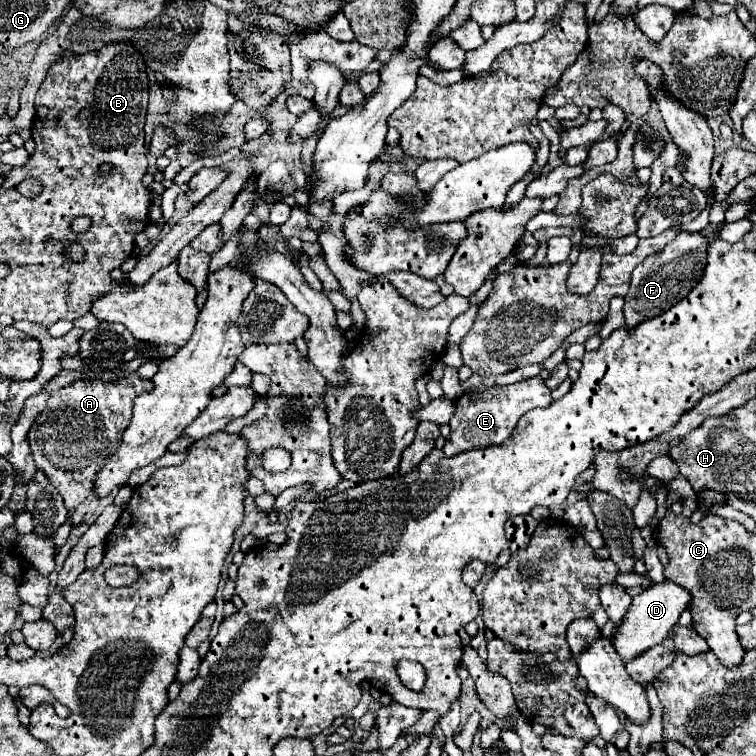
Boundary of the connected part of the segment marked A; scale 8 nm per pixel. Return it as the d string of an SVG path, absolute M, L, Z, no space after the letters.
M130 374L110 384L96 378L76 380L52 392L46 410L28 432L28 442L36 466L44 470L48 480L58 488L68 510L76 508L92 492L92 480L96 480L106 458L116 452L116 442L120 442L120 434L132 418L134 398L149 392L150 388L150 379Z

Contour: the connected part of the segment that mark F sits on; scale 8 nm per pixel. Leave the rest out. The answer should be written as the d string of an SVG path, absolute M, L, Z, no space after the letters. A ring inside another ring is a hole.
M682 232L662 252L648 256L642 264L638 264L634 268L630 290L624 296L626 298L626 306L624 306L624 316L626 316L624 328L626 330L632 330L640 322L664 314L698 284L698 280L702 278L708 244L710 244L710 240L706 240L706 236Z

